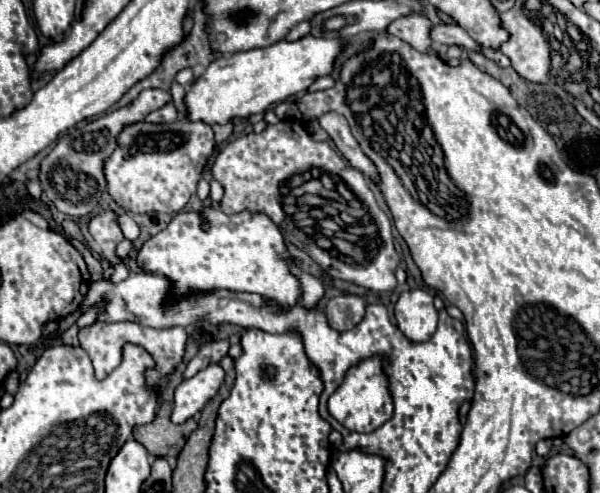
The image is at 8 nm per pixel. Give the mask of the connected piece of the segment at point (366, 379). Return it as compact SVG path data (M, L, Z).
M369 358L349 370L345 382L329 398L331 416L345 428L355 432L373 432L393 416L393 400L389 398L389 380L383 372L381 358Z

